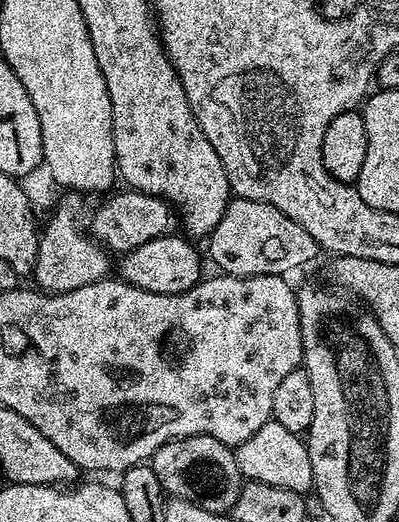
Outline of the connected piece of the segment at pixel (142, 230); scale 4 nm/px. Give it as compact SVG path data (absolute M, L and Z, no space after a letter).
M121 191L107 195L103 199L107 200L95 210L94 217L91 220L89 217L88 220L90 235L111 253L131 252L136 250L136 246L144 246L144 242L152 242L152 238L171 235L179 227L179 217L170 201L161 200L158 196L149 196L143 192Z

